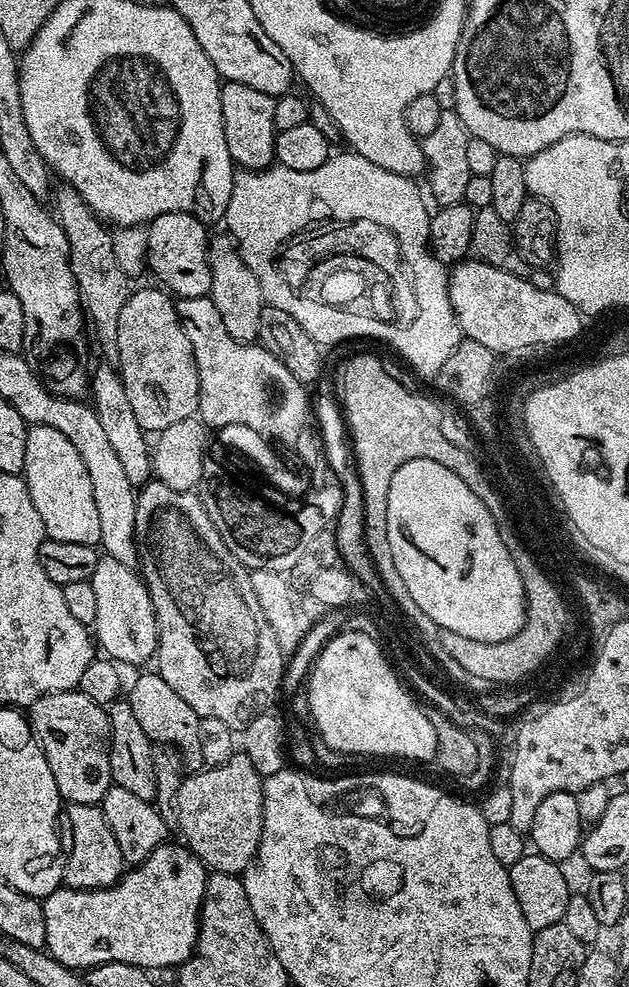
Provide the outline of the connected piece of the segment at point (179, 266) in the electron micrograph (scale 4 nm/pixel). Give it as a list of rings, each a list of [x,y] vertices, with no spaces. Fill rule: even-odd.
[[[171,212],[154,218],[147,225],[148,268],[157,276],[159,283],[173,297],[198,298],[210,293],[210,266],[208,265],[208,242],[205,221],[188,212]]]

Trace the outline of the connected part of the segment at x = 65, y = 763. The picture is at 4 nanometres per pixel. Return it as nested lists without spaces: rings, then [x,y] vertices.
[[[79,690],[51,692],[32,703],[30,723],[40,742],[40,749],[46,754],[46,762],[50,762],[54,782],[58,782],[61,801],[68,804],[100,804],[106,790],[113,785],[110,770],[112,723],[108,720],[108,708],[94,702],[94,698],[86,698],[86,694],[82,694]]]

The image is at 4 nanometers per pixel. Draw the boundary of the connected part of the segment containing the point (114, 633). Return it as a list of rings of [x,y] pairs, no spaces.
[[[101,555],[91,578],[94,586],[98,618],[94,625],[94,640],[105,648],[107,655],[121,665],[144,664],[156,655],[156,611],[143,579],[136,568],[122,566],[118,558]]]

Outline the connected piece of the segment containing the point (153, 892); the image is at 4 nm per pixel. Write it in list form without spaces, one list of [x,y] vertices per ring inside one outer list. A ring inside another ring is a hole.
[[[165,842],[159,844],[154,850],[154,854],[150,854],[150,858],[144,860],[143,864],[133,867],[131,870],[125,871],[120,877],[117,884],[110,888],[95,888],[94,890],[82,890],[81,888],[59,887],[50,897],[50,916],[53,921],[60,923],[60,940],[53,939],[50,944],[50,954],[58,962],[62,962],[68,968],[77,970],[87,970],[96,968],[99,964],[106,962],[126,962],[133,964],[139,968],[147,968],[149,970],[157,970],[156,968],[168,968],[185,964],[196,950],[196,939],[198,938],[198,930],[200,929],[200,907],[204,901],[204,891],[206,890],[206,882],[209,873],[206,871],[206,865],[193,854],[183,843]]]

